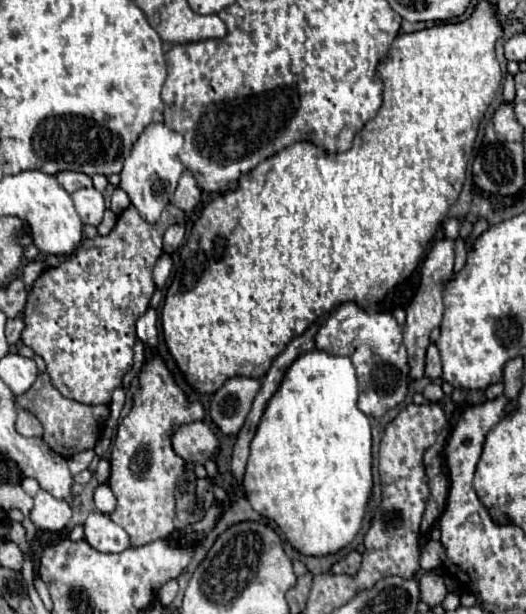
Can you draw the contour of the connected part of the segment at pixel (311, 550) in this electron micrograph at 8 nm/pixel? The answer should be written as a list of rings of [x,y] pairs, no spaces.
[[[319,349],[307,351],[307,353],[299,355],[289,365],[289,369],[287,369],[279,389],[269,399],[269,403],[267,403],[263,415],[261,415],[261,421],[257,425],[255,437],[251,441],[251,455],[249,455],[249,463],[247,463],[245,479],[243,479],[243,491],[245,491],[247,499],[249,499],[249,503],[253,505],[253,509],[257,513],[261,513],[263,517],[275,521],[281,527],[281,531],[285,533],[287,541],[303,555],[329,555],[329,553],[337,553],[339,549],[349,545],[355,539],[355,535],[359,533],[359,529],[361,529],[361,519],[363,519],[365,505],[369,501],[371,487],[373,487],[373,475],[371,475],[371,425],[369,425],[367,415],[357,407],[357,395],[359,395],[357,375],[355,375],[355,367],[353,367],[349,357],[333,355],[333,353],[319,351]]]

